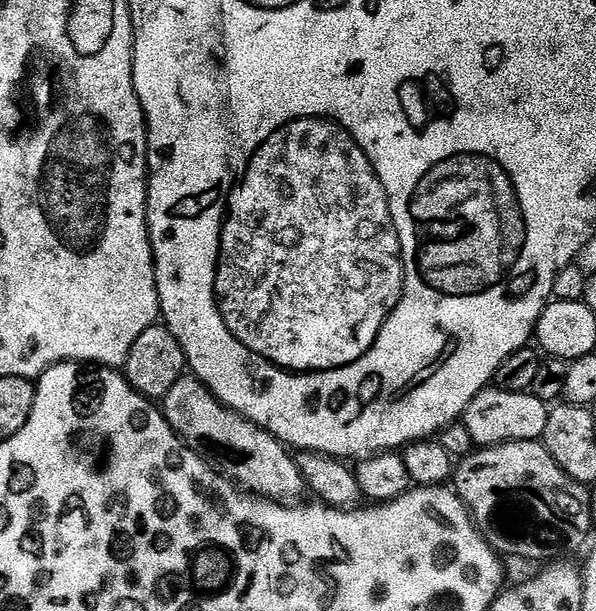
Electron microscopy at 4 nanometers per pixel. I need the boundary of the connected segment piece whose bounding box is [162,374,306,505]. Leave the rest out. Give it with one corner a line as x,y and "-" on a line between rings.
185,374
180,377
171,387
170,394
164,396
162,411
169,426
191,452
197,452
221,476
228,477
245,493
286,505
299,501
296,499
305,495
304,479
293,453
254,421
247,420
233,408
227,408
195,376

